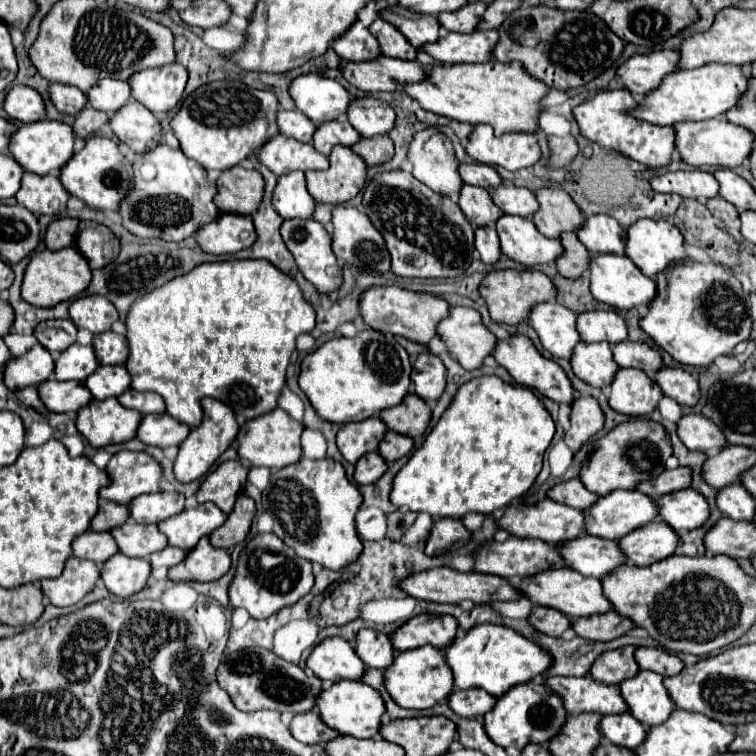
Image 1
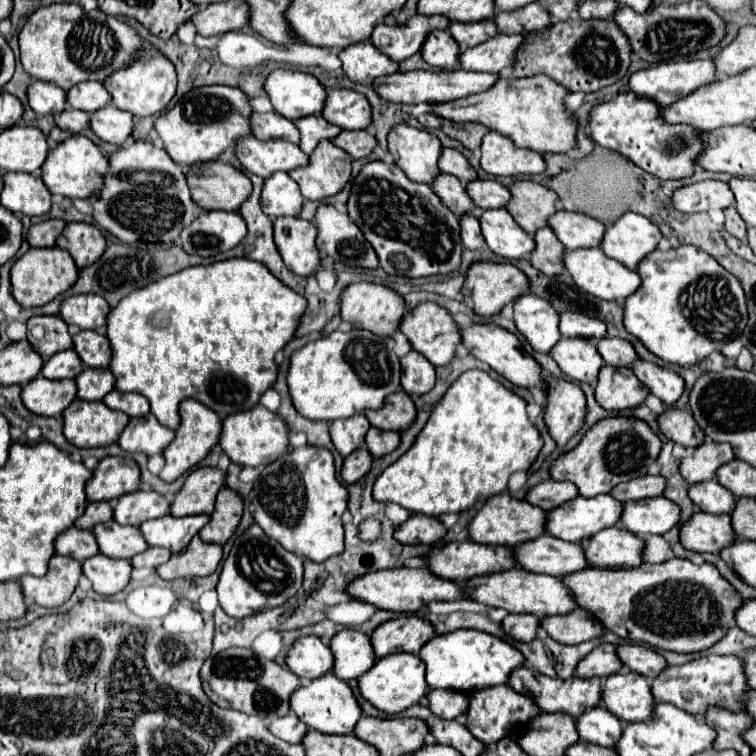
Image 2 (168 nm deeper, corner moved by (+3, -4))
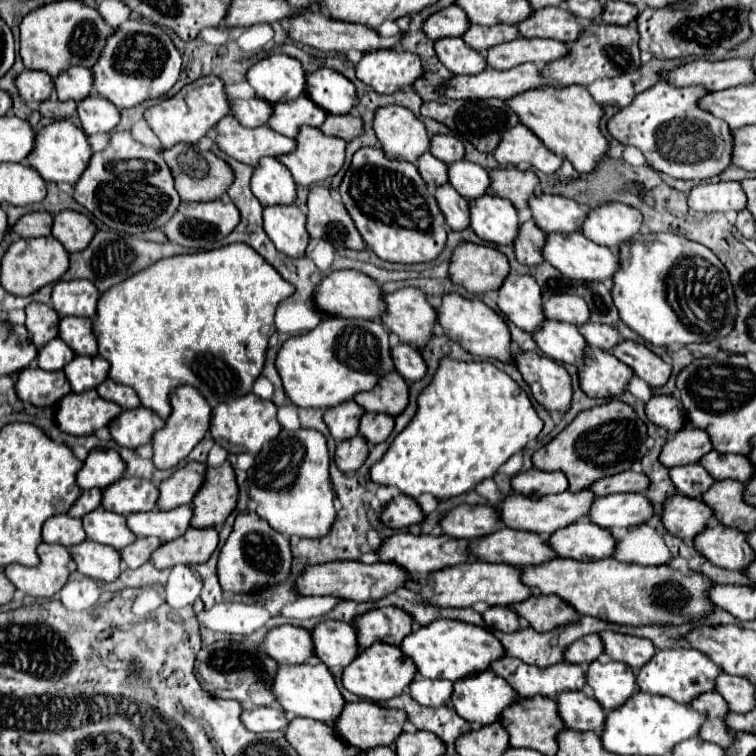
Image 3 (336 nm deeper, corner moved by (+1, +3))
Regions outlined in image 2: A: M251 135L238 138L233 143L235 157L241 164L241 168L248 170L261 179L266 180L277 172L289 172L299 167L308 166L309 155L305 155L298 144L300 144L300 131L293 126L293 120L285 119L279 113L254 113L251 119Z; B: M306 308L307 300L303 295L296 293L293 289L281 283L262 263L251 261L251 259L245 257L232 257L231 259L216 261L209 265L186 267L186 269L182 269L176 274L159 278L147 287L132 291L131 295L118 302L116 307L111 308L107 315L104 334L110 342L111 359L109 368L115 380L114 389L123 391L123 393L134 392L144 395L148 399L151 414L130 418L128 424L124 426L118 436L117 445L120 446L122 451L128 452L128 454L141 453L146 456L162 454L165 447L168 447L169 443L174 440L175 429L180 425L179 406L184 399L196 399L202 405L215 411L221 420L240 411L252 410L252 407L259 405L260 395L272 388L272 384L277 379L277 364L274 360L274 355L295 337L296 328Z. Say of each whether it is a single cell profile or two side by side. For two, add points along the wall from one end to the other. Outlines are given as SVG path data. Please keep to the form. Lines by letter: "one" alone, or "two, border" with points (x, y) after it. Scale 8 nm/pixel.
A: two, border (251, 135), (253, 134), (260, 139), (282, 138), (297, 145)
B: two, border (150, 414), (162, 424), (174, 430)

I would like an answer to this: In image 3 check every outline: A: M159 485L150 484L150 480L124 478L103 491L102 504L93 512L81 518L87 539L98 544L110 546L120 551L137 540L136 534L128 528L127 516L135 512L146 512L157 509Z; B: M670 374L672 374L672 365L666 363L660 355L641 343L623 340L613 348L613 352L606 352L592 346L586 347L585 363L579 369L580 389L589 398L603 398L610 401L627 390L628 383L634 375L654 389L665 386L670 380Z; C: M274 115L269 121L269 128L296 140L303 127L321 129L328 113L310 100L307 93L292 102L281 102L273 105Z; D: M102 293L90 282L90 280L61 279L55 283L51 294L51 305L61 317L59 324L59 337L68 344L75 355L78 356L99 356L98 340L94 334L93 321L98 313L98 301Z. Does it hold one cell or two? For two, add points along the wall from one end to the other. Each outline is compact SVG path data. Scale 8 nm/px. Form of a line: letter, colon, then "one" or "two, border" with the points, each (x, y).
A: two, border (101, 504), (105, 509), (121, 513), (126, 517)
B: two, border (612, 353), (625, 363), (634, 374)
C: one
D: two, border (61, 317), (78, 316), (89, 318), (92, 321)

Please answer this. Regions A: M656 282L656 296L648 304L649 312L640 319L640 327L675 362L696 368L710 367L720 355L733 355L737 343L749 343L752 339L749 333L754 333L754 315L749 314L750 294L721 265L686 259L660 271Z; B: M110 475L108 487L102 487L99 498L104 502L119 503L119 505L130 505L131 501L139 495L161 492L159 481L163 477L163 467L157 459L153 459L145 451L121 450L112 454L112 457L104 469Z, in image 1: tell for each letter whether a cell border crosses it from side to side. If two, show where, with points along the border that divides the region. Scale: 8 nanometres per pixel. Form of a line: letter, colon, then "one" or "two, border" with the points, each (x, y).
A: one
B: one

